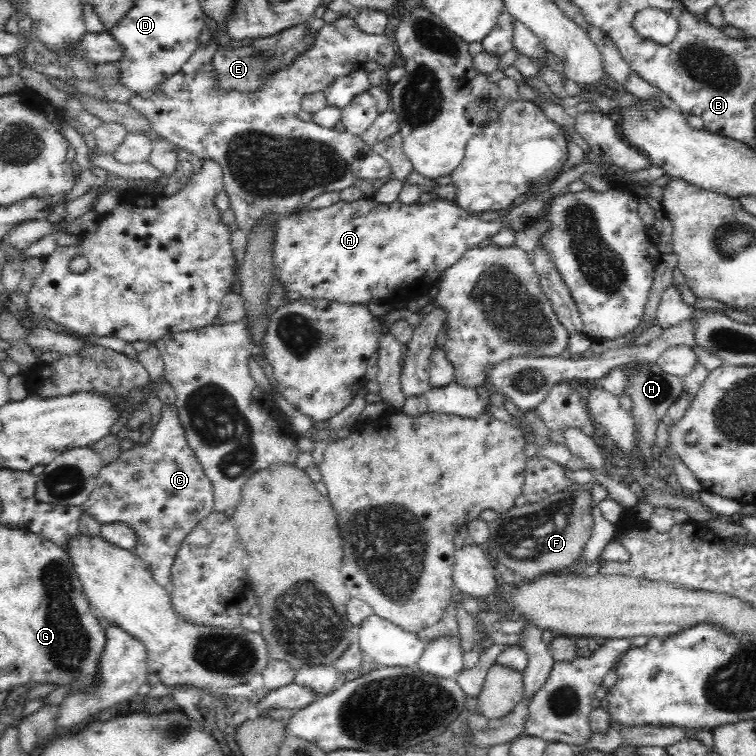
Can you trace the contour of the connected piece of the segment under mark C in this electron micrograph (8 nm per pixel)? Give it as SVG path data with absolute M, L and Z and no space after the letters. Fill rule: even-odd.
M175 407L163 408L162 419L155 427L148 444L143 447L136 444L130 450L121 451L121 455L114 462L103 467L96 489L81 508L102 524L123 522L132 527L136 533L137 544L133 551L142 559L156 584L166 587L169 584L170 565L183 536L186 536L202 517L213 511L213 498L212 485L206 479L194 451L186 442Z

